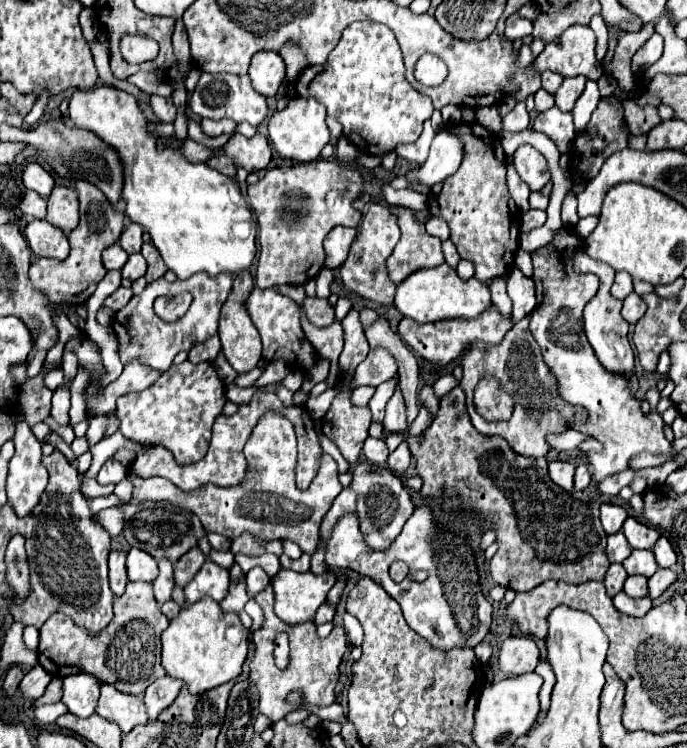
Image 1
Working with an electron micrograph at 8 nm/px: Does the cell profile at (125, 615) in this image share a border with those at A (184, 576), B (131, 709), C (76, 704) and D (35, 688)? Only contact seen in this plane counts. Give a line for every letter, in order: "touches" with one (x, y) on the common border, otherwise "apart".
A: apart
B: touches (120, 690)
C: touches (83, 672)
D: touches (45, 670)

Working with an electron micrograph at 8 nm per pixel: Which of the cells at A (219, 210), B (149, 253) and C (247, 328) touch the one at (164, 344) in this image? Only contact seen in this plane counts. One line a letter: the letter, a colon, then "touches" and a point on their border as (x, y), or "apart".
A: touches (207, 273)
B: touches (156, 279)
C: touches (224, 303)

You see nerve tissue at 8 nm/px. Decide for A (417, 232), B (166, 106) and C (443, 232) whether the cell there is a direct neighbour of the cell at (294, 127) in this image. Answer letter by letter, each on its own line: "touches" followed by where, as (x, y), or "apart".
A: apart
B: apart
C: apart

